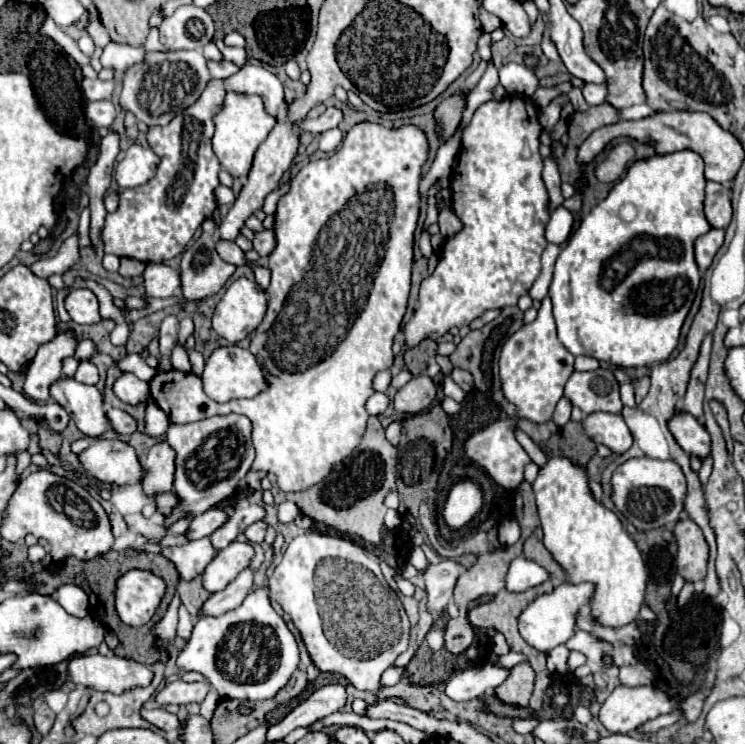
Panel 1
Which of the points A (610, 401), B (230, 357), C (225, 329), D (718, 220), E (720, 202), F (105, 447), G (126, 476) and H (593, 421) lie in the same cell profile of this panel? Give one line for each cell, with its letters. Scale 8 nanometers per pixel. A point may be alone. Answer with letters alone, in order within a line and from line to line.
A
B
C
D E
F G
H

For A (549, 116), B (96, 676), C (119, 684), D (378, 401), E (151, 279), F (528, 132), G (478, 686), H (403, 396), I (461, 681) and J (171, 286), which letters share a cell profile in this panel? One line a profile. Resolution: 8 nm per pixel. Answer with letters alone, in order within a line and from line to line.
A
B C
D
E J
F
G I
H

